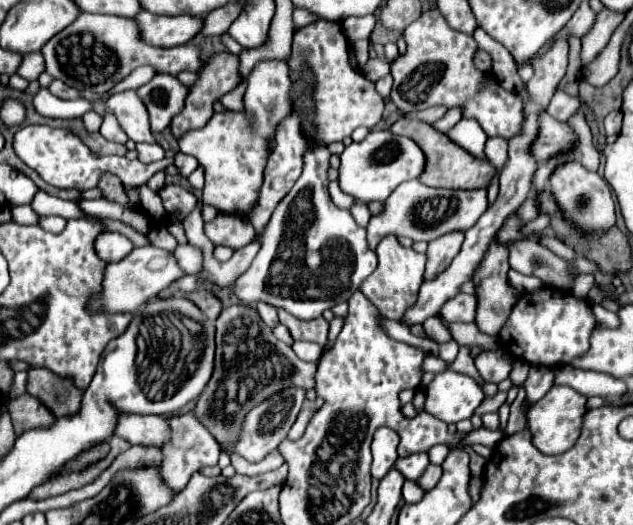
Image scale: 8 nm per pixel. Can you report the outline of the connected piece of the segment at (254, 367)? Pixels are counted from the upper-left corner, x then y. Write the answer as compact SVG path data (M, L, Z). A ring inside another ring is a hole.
M232 305L226 307L216 319L214 373L190 413L216 437L238 473L256 475L258 465L250 465L242 455L234 451L246 413L274 393L284 391L286 387L312 389L314 375L316 363L302 363L302 359L294 355L290 345L278 341L272 335L272 329L266 327L252 305Z

